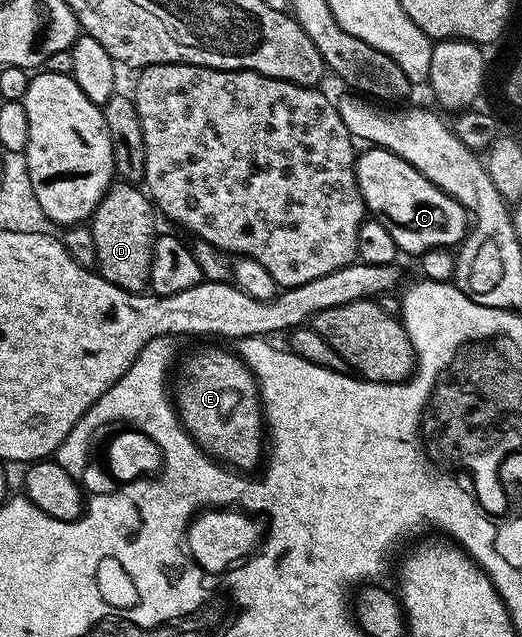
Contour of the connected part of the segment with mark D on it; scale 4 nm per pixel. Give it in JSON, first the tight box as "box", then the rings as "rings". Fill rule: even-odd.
{"box":[90,180,158,294],"rings":[[[123,180],[113,181],[104,199],[92,213],[90,227],[97,252],[95,269],[110,284],[131,294],[142,294],[152,281],[152,257],[158,237],[157,211],[151,198],[139,185]]]}

